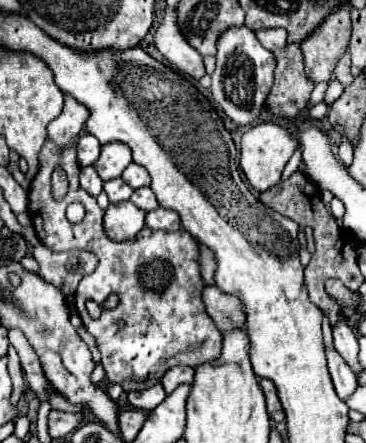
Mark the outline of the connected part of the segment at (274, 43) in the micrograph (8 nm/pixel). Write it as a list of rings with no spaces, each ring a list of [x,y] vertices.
[[[283,28],[261,29],[261,32],[256,33],[261,45],[273,52],[276,58],[275,84],[269,94],[269,100],[273,100],[273,112],[281,118],[295,118],[305,110],[305,104],[313,90],[313,82],[307,80],[305,70],[303,70],[301,50],[295,44],[293,46],[287,44],[287,32]]]

